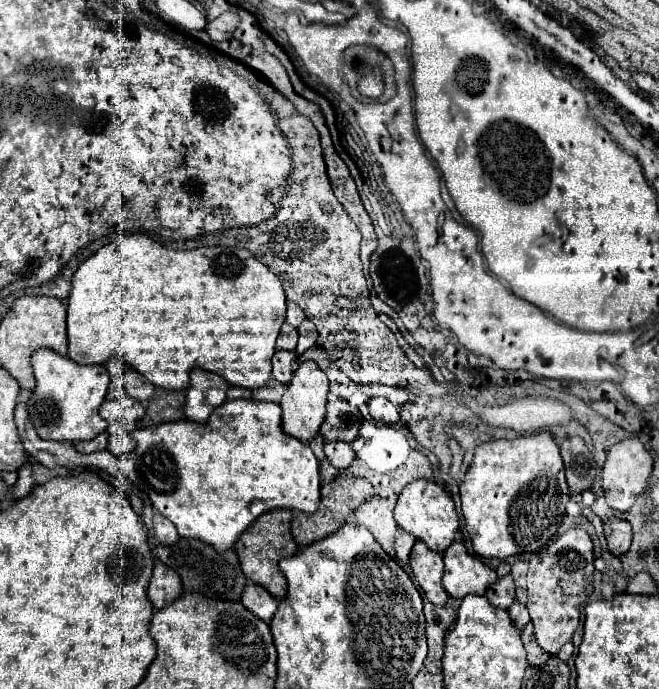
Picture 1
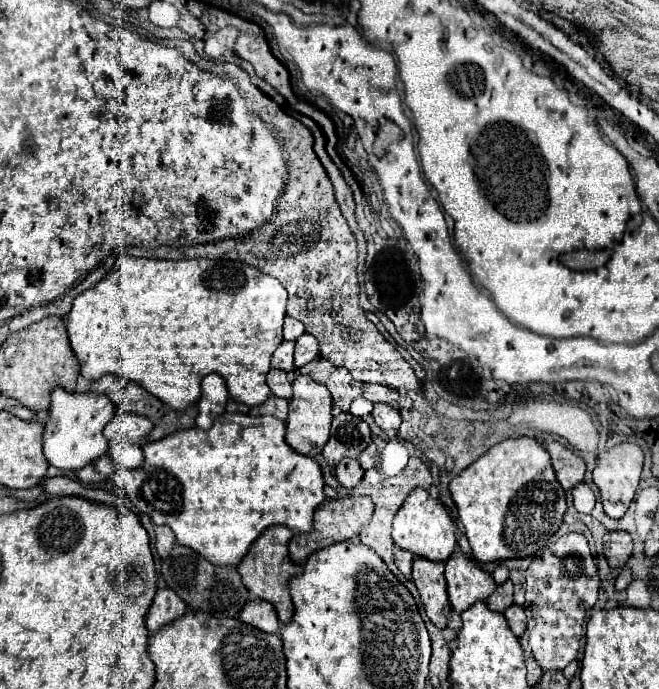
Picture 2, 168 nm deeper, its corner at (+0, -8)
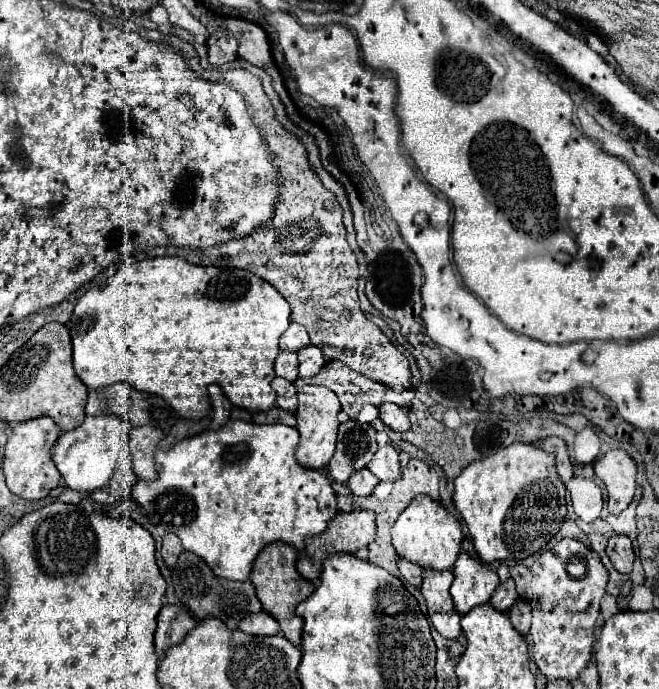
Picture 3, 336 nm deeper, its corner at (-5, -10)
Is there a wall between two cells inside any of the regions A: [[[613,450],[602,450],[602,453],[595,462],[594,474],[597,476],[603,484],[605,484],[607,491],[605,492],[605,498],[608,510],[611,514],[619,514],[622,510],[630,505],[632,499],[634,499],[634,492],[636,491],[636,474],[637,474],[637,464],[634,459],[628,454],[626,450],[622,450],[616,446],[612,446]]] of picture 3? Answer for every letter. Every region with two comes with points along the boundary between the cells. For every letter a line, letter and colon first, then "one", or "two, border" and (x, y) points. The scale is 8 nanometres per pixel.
A: one

